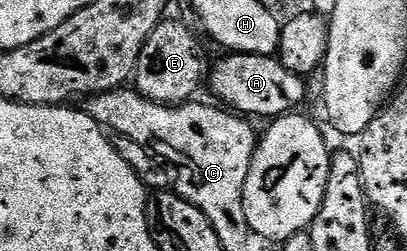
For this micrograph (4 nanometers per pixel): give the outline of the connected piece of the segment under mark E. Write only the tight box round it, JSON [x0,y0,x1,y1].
[134,19,206,105]

